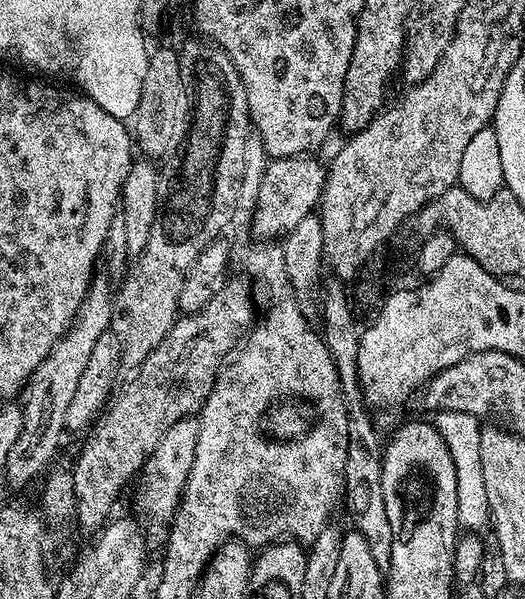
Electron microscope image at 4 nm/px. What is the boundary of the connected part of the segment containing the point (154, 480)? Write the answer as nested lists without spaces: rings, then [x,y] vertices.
[[[188,416],[175,422],[175,426],[171,426],[171,430],[163,434],[159,446],[155,446],[151,458],[147,458],[144,469],[136,481],[137,497],[134,498],[133,504],[137,507],[136,515],[143,521],[145,539],[150,545],[164,545],[169,535],[169,526],[173,523],[177,508],[181,504],[181,497],[185,495],[185,483],[195,462],[195,446],[198,442],[197,416]]]

